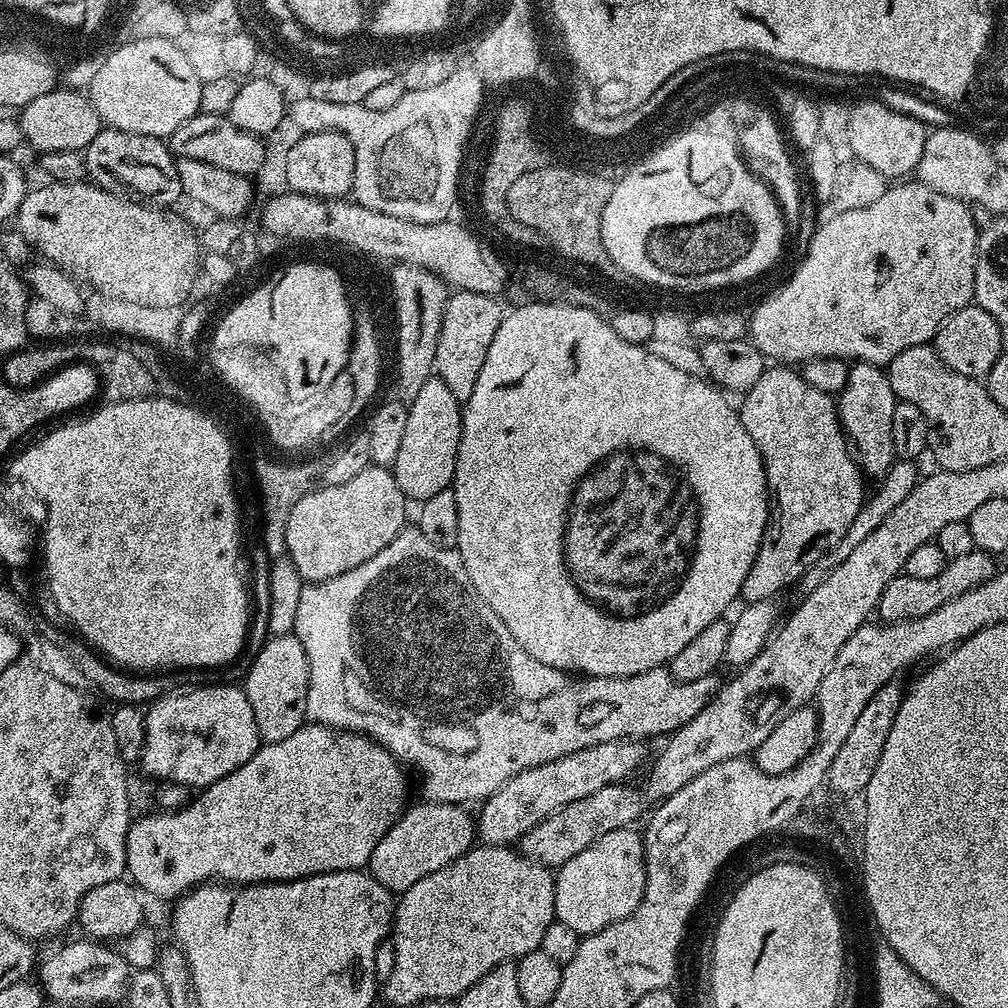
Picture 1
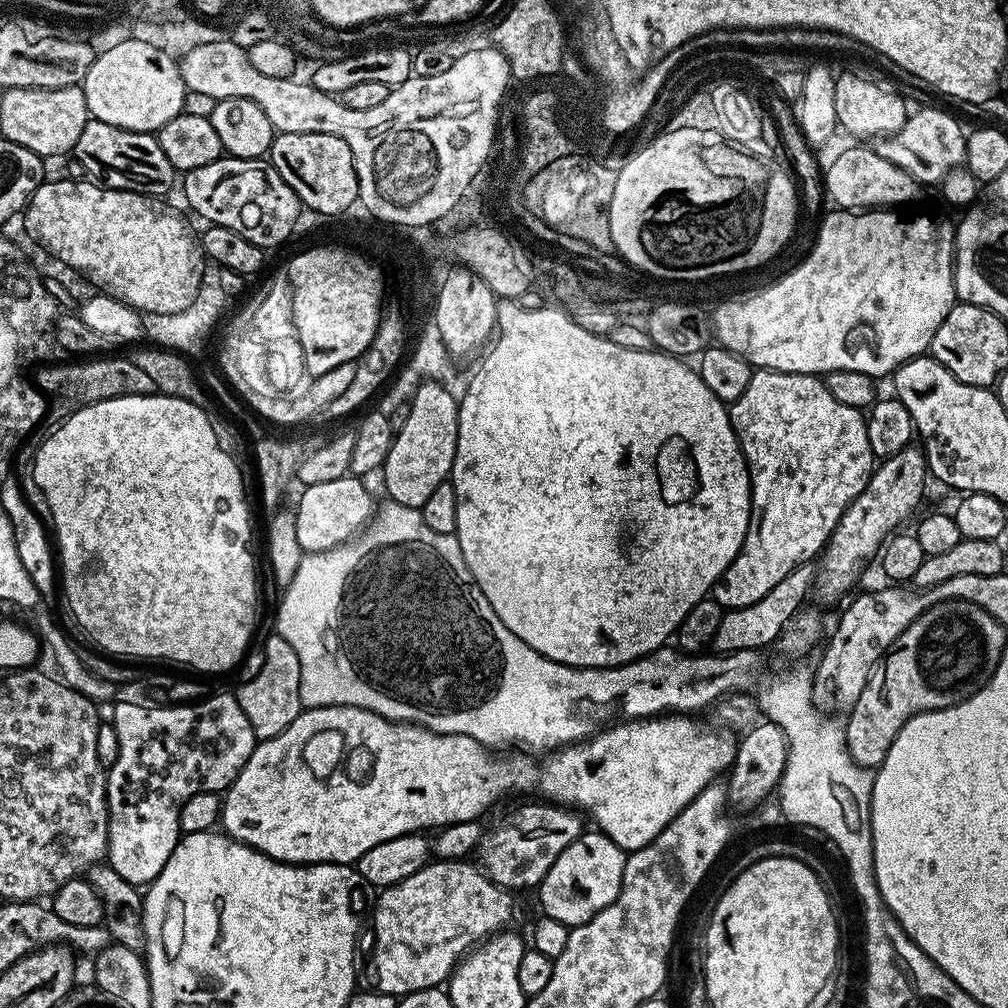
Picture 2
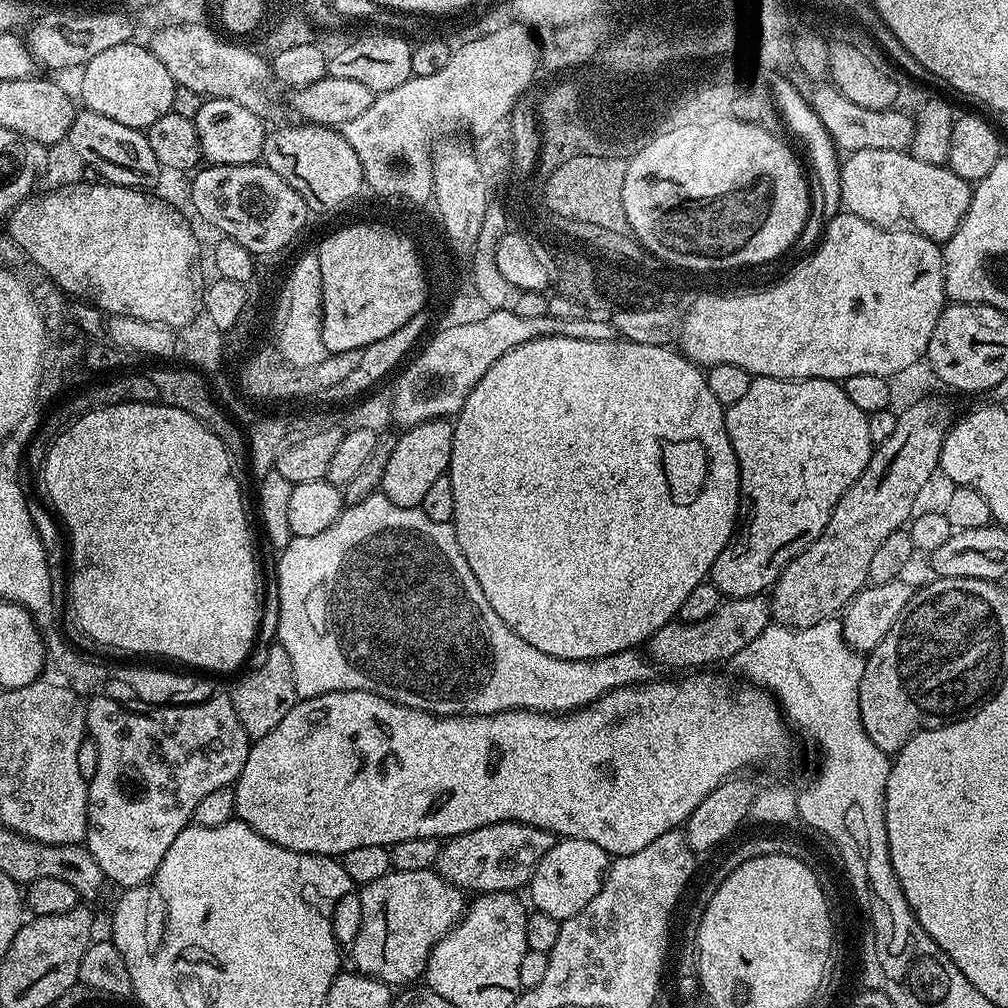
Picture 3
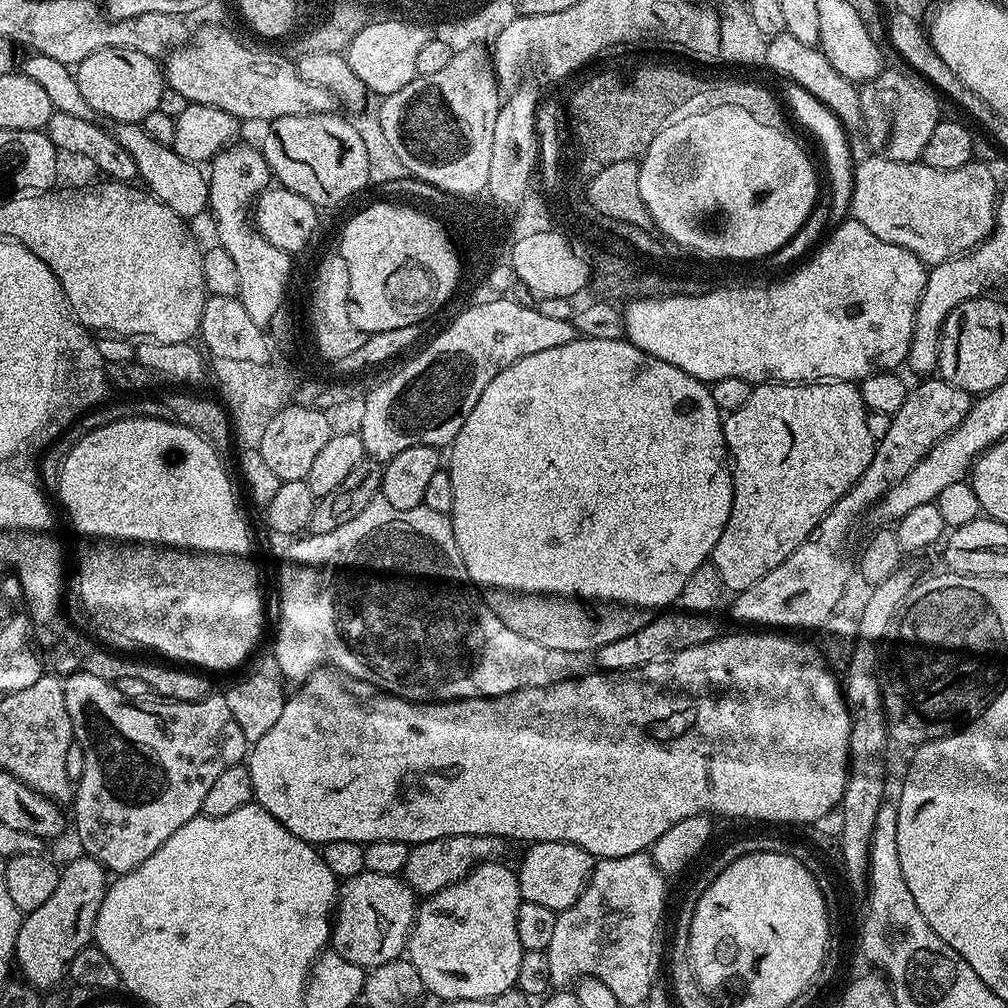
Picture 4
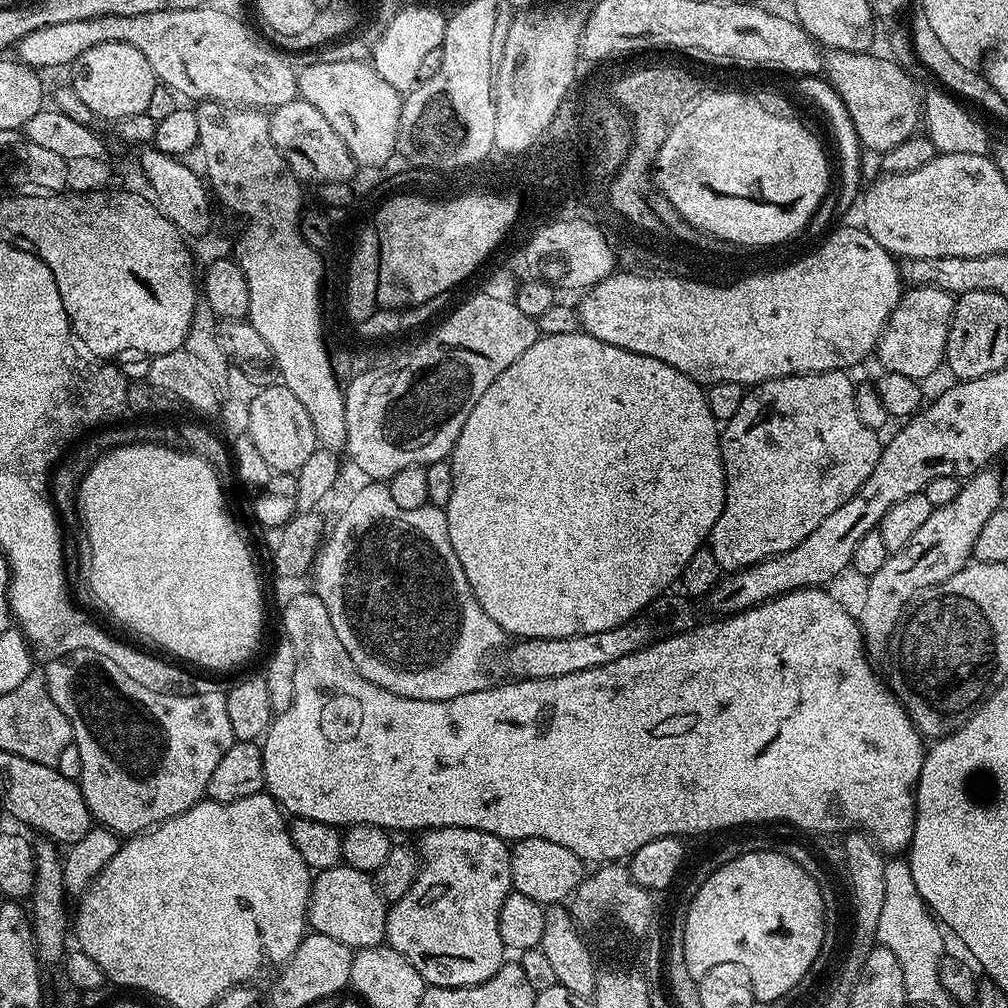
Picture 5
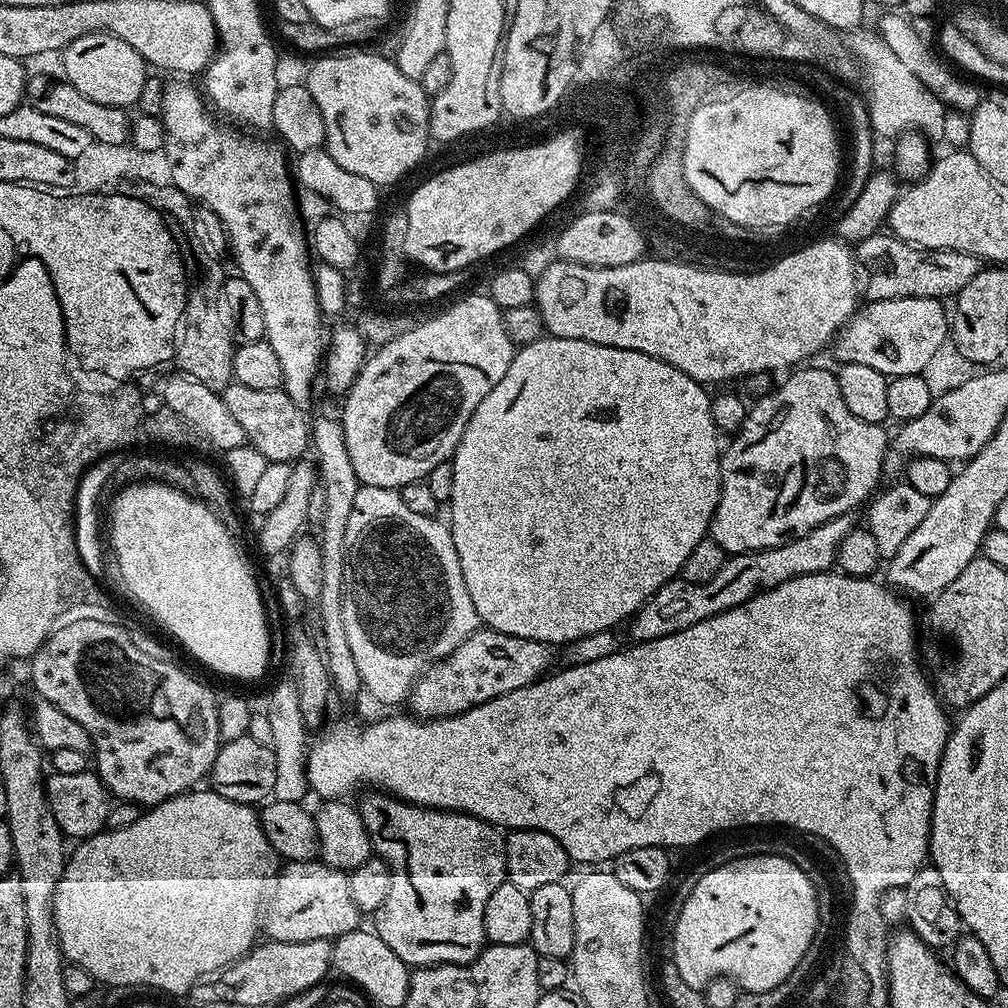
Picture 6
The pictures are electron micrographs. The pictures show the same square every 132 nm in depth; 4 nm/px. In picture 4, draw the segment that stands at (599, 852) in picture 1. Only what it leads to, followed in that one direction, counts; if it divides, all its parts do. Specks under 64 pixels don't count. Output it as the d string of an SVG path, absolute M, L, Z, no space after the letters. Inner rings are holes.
M532 842L527 845L520 860L521 897L529 904L546 906L557 914L566 911L582 894L588 884L588 876L594 867L594 857L576 844L566 842Z

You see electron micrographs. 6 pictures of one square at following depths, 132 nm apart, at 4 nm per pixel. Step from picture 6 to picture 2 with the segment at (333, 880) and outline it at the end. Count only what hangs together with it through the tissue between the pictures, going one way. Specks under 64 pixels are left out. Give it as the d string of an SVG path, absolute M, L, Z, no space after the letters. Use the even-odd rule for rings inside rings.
M467 859L436 860L410 874L402 882L383 889L372 912L372 964L376 967L375 987L401 998L411 992L439 988L473 946L507 929L512 920L511 891L499 888L483 870Z

